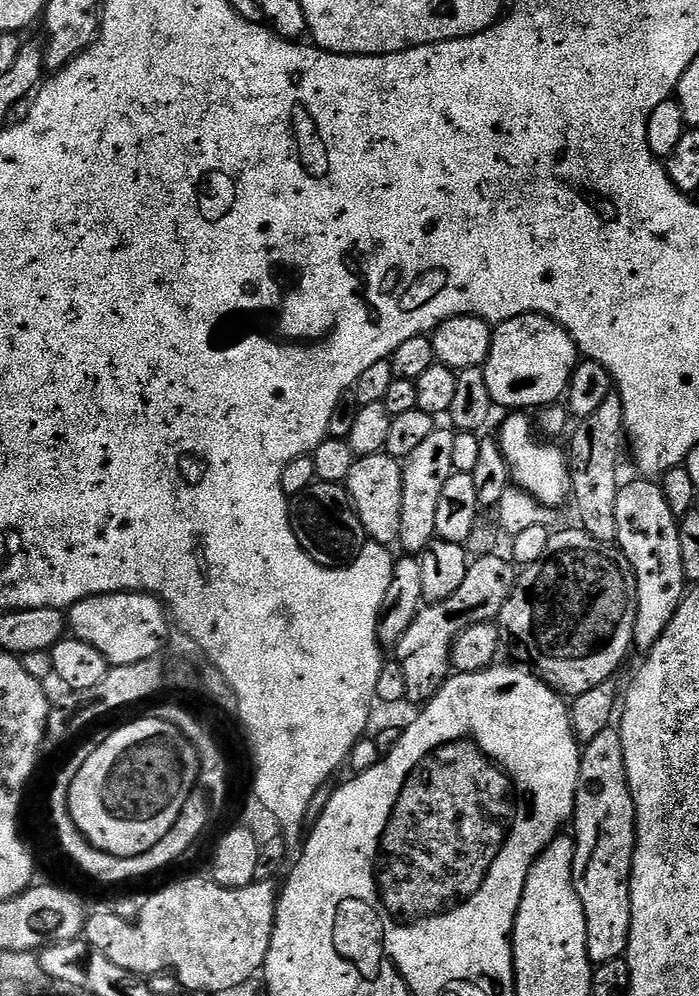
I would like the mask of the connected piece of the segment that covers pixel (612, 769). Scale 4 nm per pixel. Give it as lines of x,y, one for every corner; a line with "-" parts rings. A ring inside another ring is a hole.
619,727
601,730
591,742
583,745
576,791
575,824
574,890
578,890
578,898
586,914
588,956
593,965
599,966
619,960
627,953
632,925
632,863
636,849
636,807
626,774
626,754
622,750

